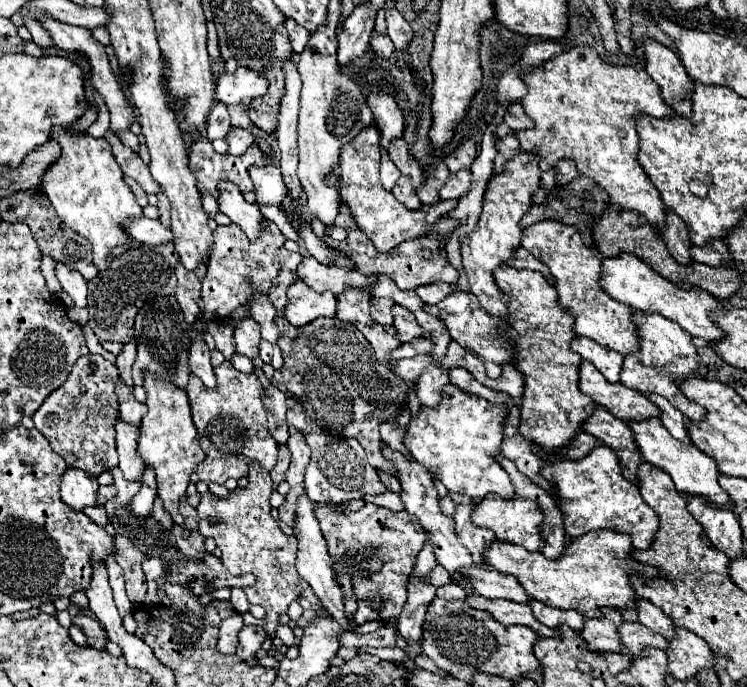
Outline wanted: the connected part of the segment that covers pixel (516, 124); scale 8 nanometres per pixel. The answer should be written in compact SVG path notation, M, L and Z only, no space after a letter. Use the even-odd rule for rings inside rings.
M517 103L517 105L511 105L507 117L503 119L503 123L499 123L497 137L501 139L507 135L507 131L523 131L523 129L531 129L531 127L533 127L533 121L523 111L523 105Z

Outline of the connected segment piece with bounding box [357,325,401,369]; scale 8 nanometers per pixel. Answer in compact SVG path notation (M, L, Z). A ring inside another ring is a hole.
M357 325L359 331L365 335L365 339L371 343L371 347L375 349L375 355L377 359L387 365L389 369L393 369L393 361L389 359L389 355L401 347L401 341L397 339L397 333L395 333L395 327L383 327L383 325L375 325L375 327L363 327L363 325Z

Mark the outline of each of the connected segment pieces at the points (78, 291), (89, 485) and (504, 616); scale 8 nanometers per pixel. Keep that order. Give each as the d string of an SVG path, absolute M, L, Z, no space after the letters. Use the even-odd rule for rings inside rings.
M57 265L55 275L57 275L63 291L69 293L69 297L73 299L73 303L77 307L87 307L87 281L77 271L73 271L65 265Z
M69 467L63 475L61 497L71 509L83 511L85 507L97 505L97 489L97 479L91 479L89 475L83 475L83 471L75 471Z
M475 595L467 601L475 609L483 609L491 613L503 625L525 625L525 627L531 627L539 637L555 637L555 639L559 637L557 629L551 629L533 617L529 603L515 603L507 599L487 599L481 595Z

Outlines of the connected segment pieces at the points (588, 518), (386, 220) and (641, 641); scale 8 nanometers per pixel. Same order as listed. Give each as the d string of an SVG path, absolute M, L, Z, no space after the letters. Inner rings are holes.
M597 447L581 461L557 461L551 463L553 485L557 493L557 505L565 515L565 531L569 537L579 537L587 531L611 529L627 533L633 539L635 549L649 549L659 531L659 519L639 493L639 487L627 481L621 473L621 461L611 447Z
M369 125L365 127L351 143L341 147L341 157L339 157L339 167L341 167L341 199L349 207L351 215L355 217L357 227L373 241L375 249L381 253L389 253L395 249L399 243L407 239L419 239L425 237L433 225L447 215L457 203L455 201L441 201L433 207L423 205L419 211L409 211L403 203L399 203L393 193L385 191L379 181L379 131Z
M621 623L619 627L619 635L625 643L625 651L629 655L645 655L645 649L661 649L667 651L669 649L669 641L663 639L661 635L655 635L653 631L647 631L647 627L643 627L641 623Z

